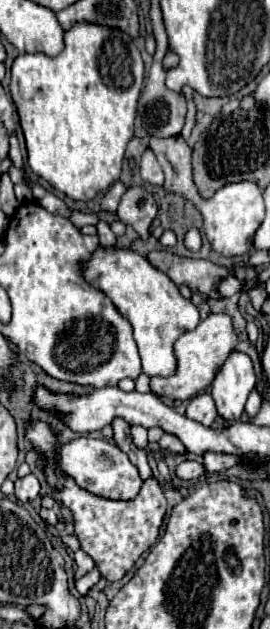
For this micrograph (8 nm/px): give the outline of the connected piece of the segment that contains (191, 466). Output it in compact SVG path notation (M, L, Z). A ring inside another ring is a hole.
M184 460L184 462L178 466L176 474L178 474L182 480L200 478L200 476L204 474L204 466L202 466L202 464L198 464L196 460Z

